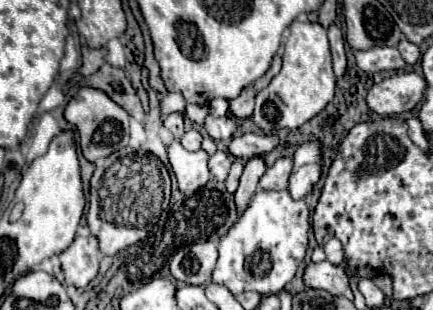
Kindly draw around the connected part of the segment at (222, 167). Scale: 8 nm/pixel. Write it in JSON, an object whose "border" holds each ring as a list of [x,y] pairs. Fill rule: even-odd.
{"border":[[[218,150],[214,155],[209,158],[209,169],[213,173],[213,177],[217,181],[225,181],[227,173],[229,173],[229,167],[231,167],[231,159],[227,152]]]}

